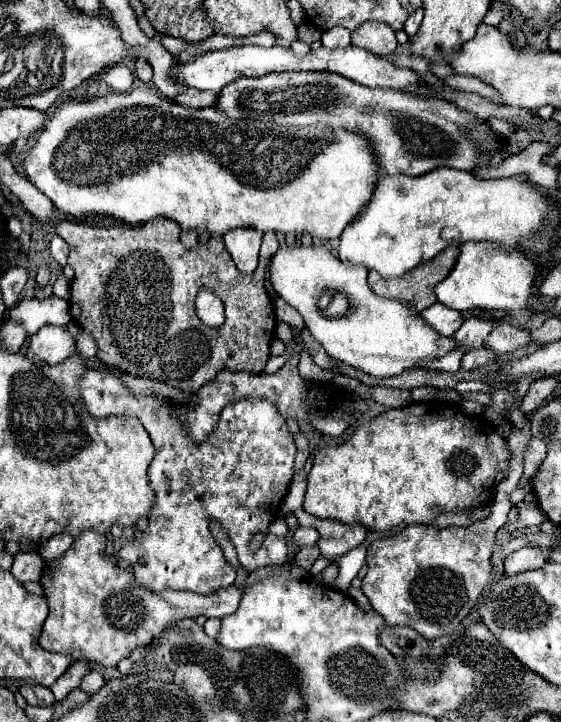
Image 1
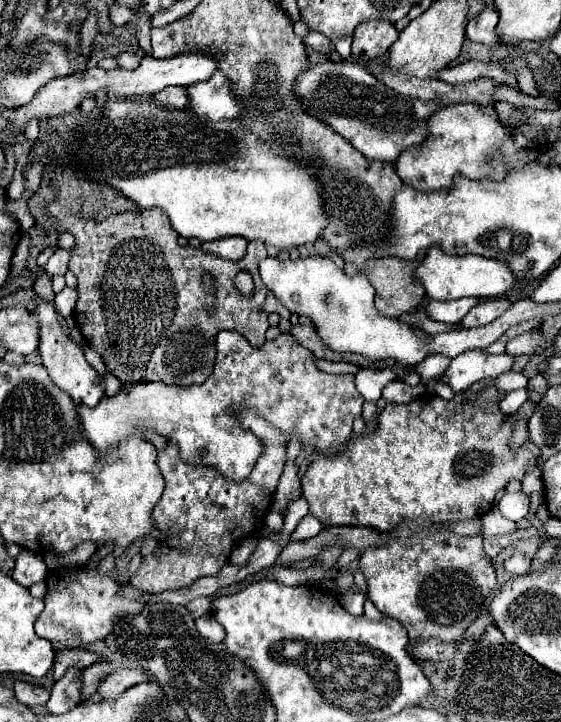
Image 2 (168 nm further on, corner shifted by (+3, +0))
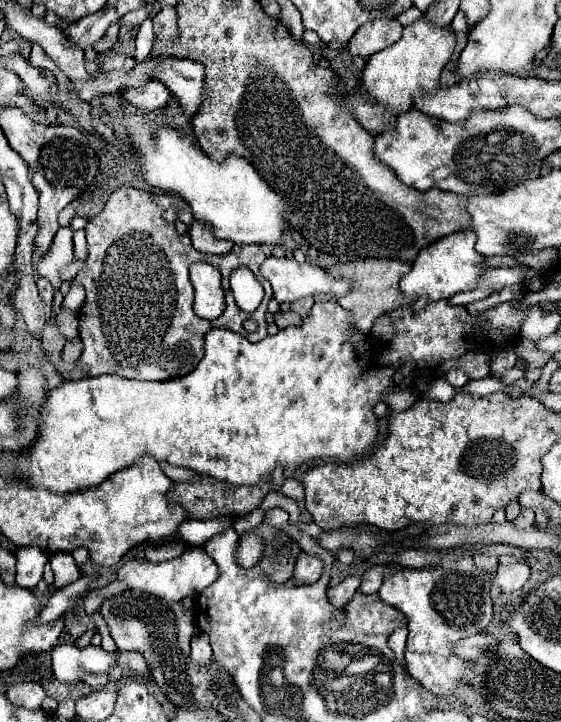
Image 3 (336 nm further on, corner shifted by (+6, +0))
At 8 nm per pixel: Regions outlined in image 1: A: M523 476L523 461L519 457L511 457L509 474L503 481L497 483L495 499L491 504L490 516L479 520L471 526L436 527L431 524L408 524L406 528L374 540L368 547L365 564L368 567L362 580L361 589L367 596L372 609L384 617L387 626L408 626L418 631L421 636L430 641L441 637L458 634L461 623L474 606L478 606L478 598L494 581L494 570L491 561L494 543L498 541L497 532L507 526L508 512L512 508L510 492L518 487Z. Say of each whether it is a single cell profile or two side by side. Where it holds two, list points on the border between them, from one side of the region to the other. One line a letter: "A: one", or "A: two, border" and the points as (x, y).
A: one

